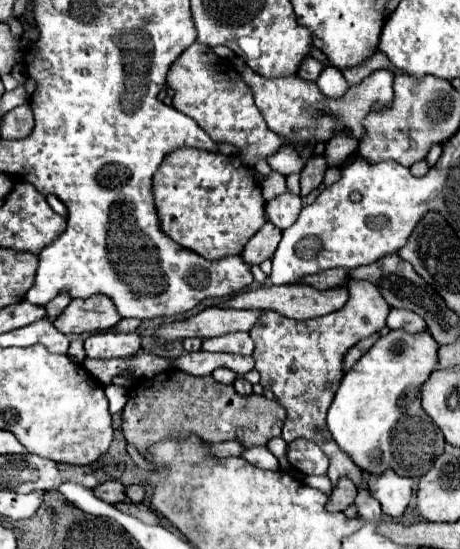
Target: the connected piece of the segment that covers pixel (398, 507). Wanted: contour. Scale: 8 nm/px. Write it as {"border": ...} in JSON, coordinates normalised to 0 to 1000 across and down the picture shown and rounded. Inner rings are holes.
{"border":[[[841,860],[807,874],[802,896],[824,911],[833,936],[867,944],[893,911],[893,871],[867,871],[859,860]]]}

